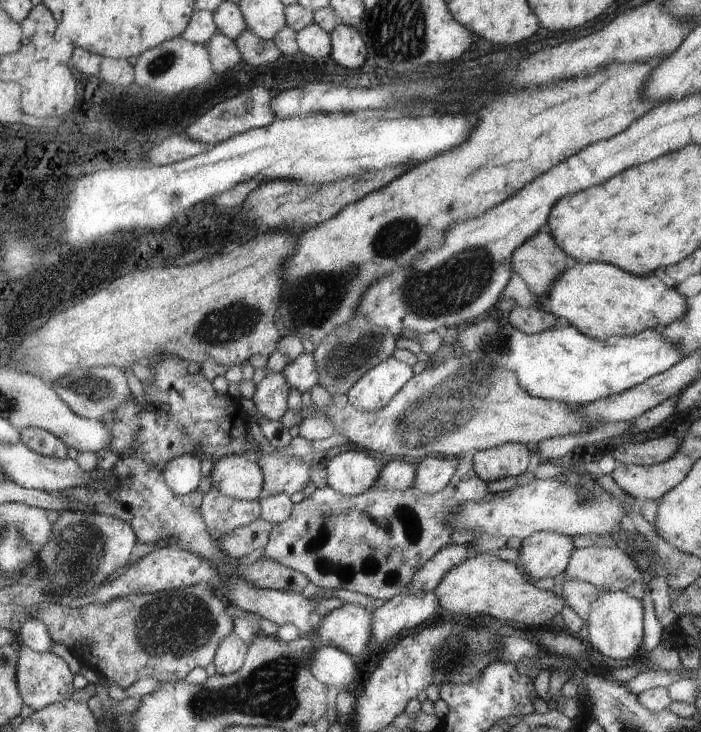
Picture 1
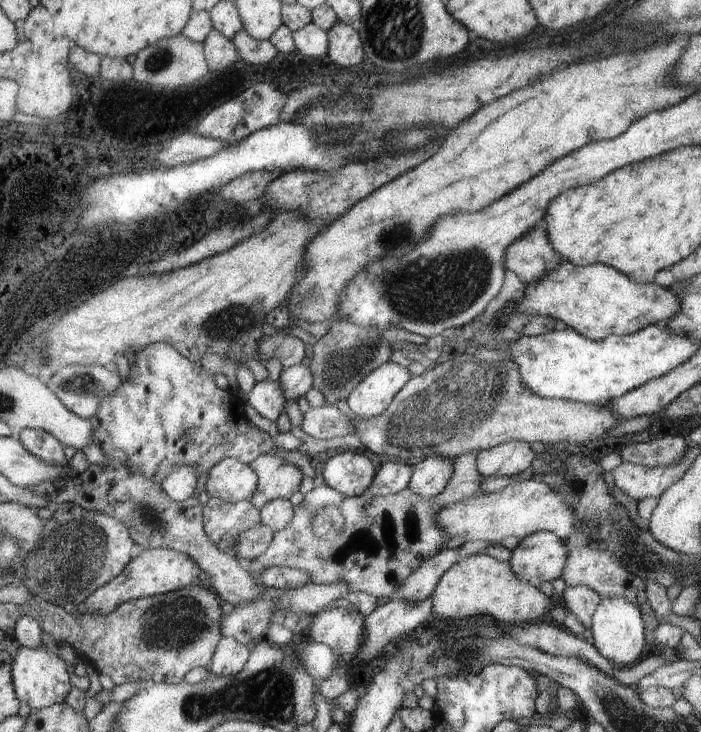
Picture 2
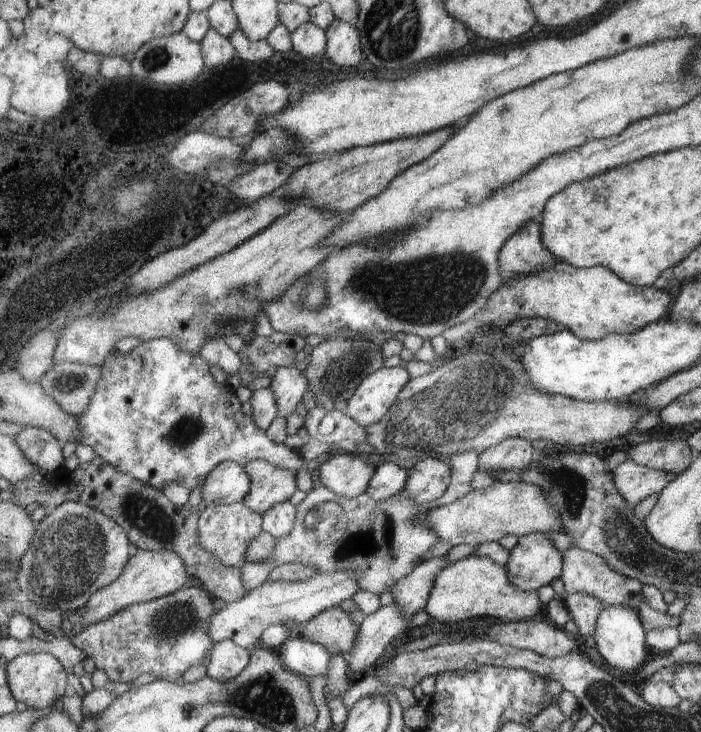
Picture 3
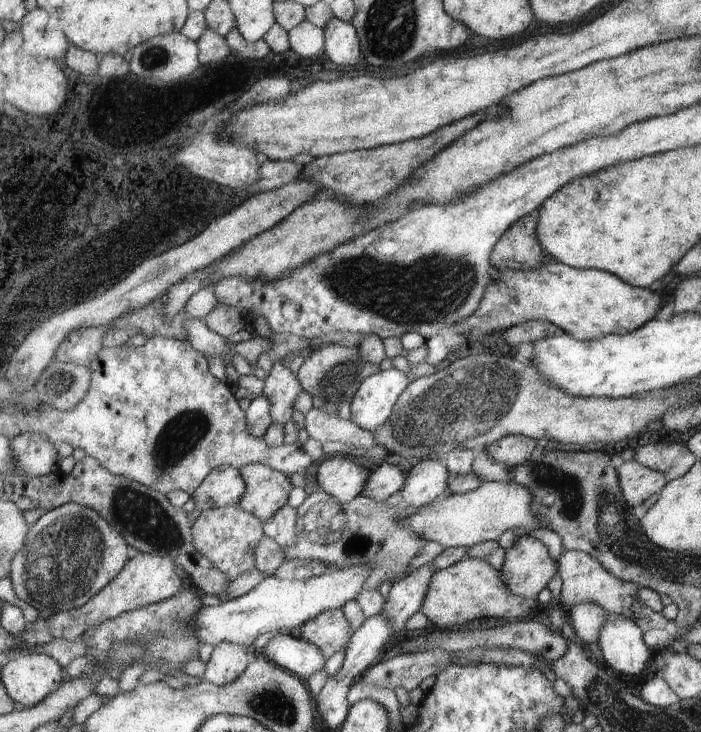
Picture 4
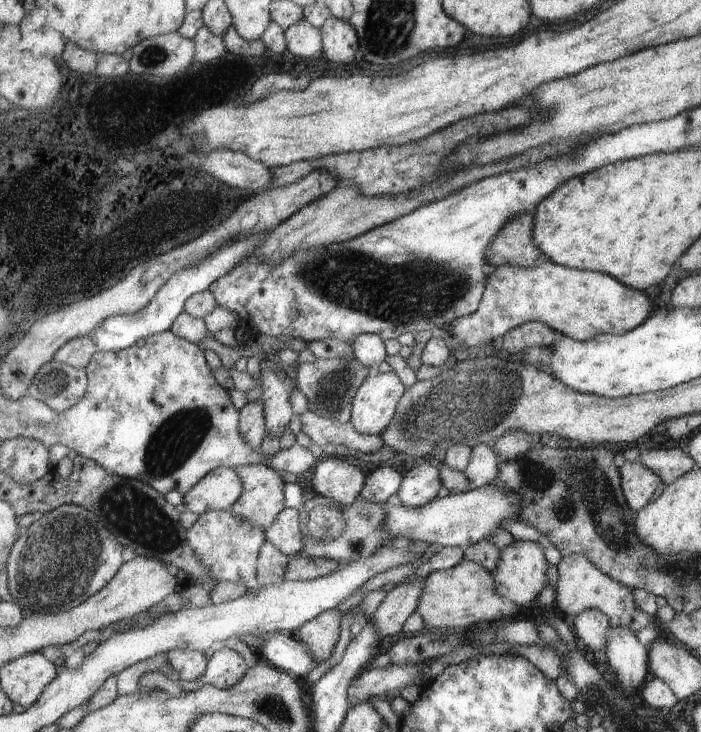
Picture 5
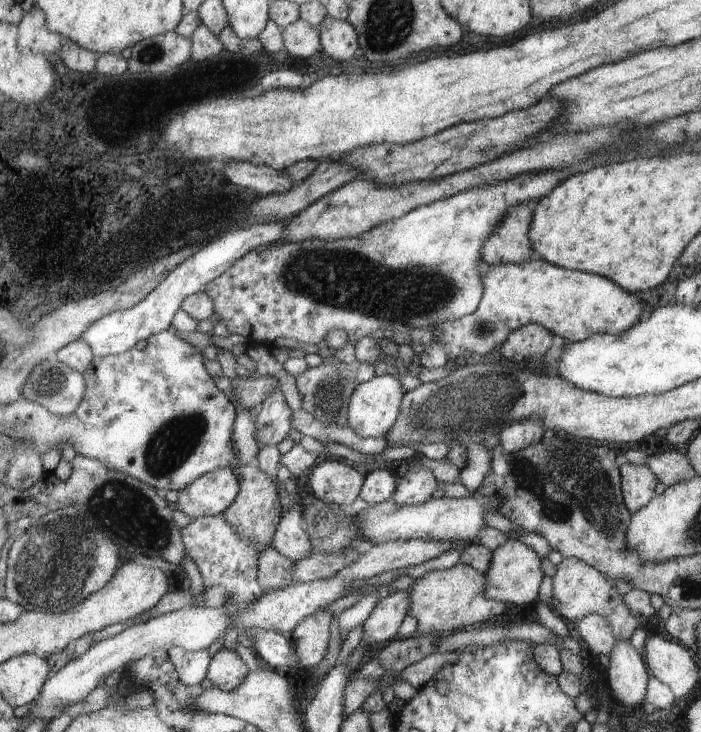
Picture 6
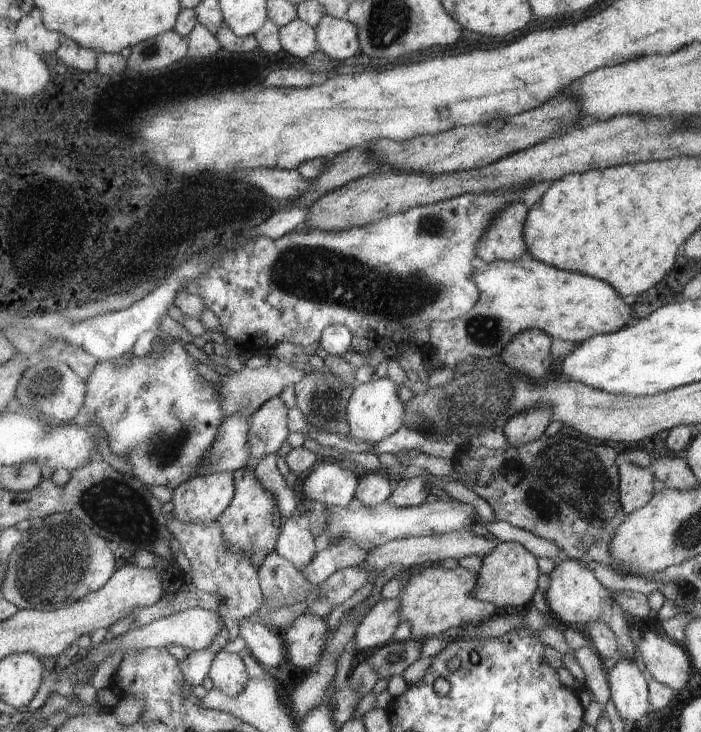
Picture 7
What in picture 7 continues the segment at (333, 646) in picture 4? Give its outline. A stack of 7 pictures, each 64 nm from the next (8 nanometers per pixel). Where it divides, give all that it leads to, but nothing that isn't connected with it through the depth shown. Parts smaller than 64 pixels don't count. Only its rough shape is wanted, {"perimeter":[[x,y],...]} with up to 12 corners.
{"perimeter":[[302,614],[280,631],[288,664],[322,658],[325,618]]}

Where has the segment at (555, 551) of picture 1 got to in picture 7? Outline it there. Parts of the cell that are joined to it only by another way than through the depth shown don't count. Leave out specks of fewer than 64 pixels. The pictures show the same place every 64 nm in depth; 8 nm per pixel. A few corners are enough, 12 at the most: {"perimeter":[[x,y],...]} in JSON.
{"perimeter":[[500,541],[483,558],[474,596],[530,605],[538,560],[520,543]]}

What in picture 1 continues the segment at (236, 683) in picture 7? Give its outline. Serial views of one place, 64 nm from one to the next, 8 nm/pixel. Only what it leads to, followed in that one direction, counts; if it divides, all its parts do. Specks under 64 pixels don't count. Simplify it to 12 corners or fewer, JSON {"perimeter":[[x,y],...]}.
{"perimeter":[[234,633],[213,659],[218,675],[242,668],[249,645]]}

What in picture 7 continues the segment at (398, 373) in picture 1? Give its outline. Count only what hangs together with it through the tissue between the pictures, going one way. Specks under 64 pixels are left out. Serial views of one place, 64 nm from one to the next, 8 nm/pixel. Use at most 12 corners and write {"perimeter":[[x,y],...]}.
{"perimeter":[[393,380],[353,387],[348,436],[377,443],[402,428],[406,412]]}

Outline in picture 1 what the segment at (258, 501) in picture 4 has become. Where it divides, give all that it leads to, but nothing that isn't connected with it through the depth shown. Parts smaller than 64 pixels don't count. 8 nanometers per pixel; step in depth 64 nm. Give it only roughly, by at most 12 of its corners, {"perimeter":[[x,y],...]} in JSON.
{"perimeter":[[262,455],[265,476],[258,501],[304,490],[310,458]]}

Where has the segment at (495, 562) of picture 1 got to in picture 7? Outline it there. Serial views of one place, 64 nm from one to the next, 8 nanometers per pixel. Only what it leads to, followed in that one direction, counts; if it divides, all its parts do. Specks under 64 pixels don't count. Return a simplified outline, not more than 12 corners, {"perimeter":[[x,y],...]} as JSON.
{"perimeter":[[428,567],[406,578],[399,617],[412,639],[499,612],[478,575]]}

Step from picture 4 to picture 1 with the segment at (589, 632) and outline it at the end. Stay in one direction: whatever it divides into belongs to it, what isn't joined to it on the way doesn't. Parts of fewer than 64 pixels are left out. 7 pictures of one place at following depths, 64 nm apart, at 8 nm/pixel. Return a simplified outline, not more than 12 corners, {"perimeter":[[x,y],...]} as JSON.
{"perimeter":[[565,579],[562,598],[583,622],[601,590],[584,581]]}

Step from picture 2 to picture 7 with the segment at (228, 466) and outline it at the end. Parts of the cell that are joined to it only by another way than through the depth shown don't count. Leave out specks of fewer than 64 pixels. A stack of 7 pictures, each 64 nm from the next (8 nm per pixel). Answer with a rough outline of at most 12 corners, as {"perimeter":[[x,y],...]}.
{"perimeter":[[233,473],[192,477],[173,490],[184,524],[212,525],[234,496]]}

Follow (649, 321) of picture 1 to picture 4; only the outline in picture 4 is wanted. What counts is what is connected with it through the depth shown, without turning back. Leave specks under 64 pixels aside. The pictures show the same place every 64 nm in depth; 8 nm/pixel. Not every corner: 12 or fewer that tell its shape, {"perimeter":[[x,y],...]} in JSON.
{"perimeter":[[553,259],[500,269],[469,343],[542,320],[578,341],[626,335],[660,294]]}

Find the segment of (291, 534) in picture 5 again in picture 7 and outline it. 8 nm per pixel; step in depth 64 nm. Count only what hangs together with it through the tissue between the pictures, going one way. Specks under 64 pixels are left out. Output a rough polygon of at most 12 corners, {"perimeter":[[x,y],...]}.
{"perimeter":[[284,522],[275,551],[303,569],[315,557],[315,536]]}

